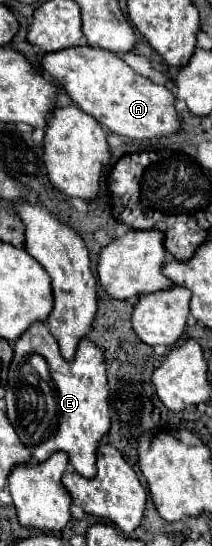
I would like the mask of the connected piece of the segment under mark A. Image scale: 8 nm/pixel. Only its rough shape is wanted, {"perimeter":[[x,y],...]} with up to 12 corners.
{"perimeter":[[72,46],[42,72],[110,132],[180,130],[174,94],[118,54]]}

